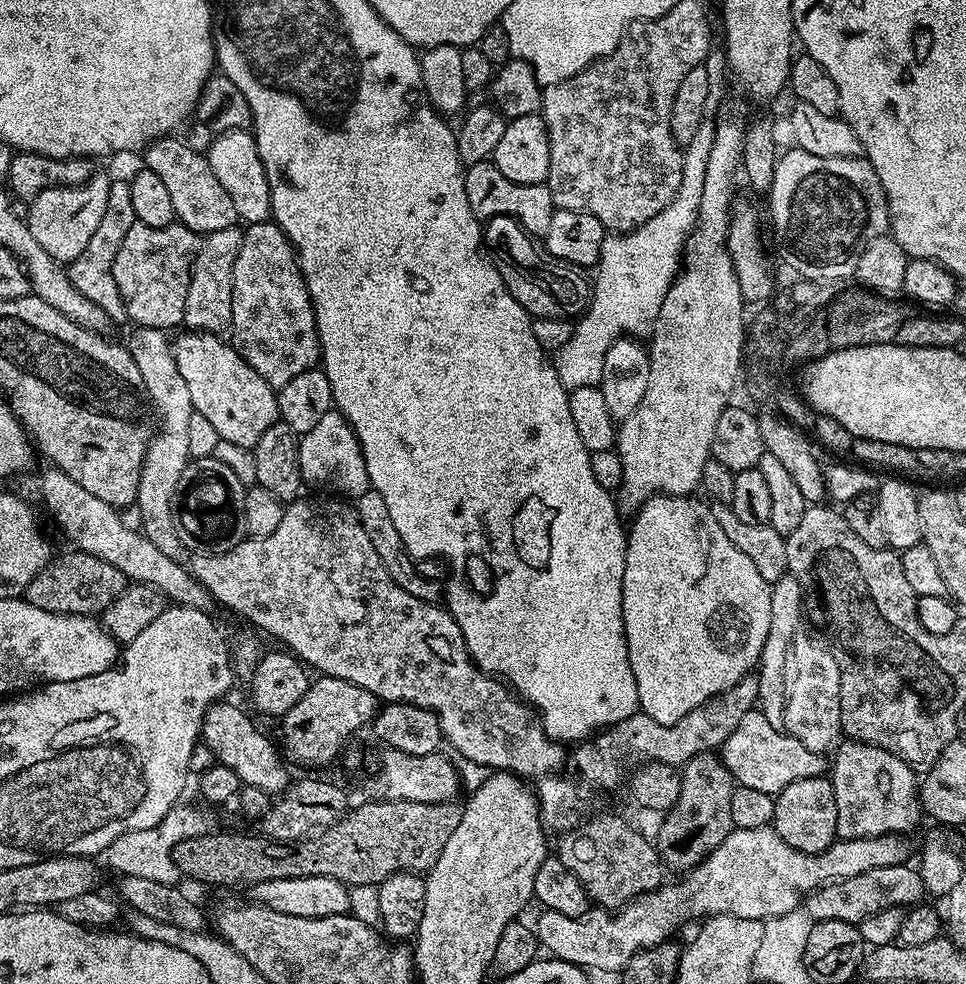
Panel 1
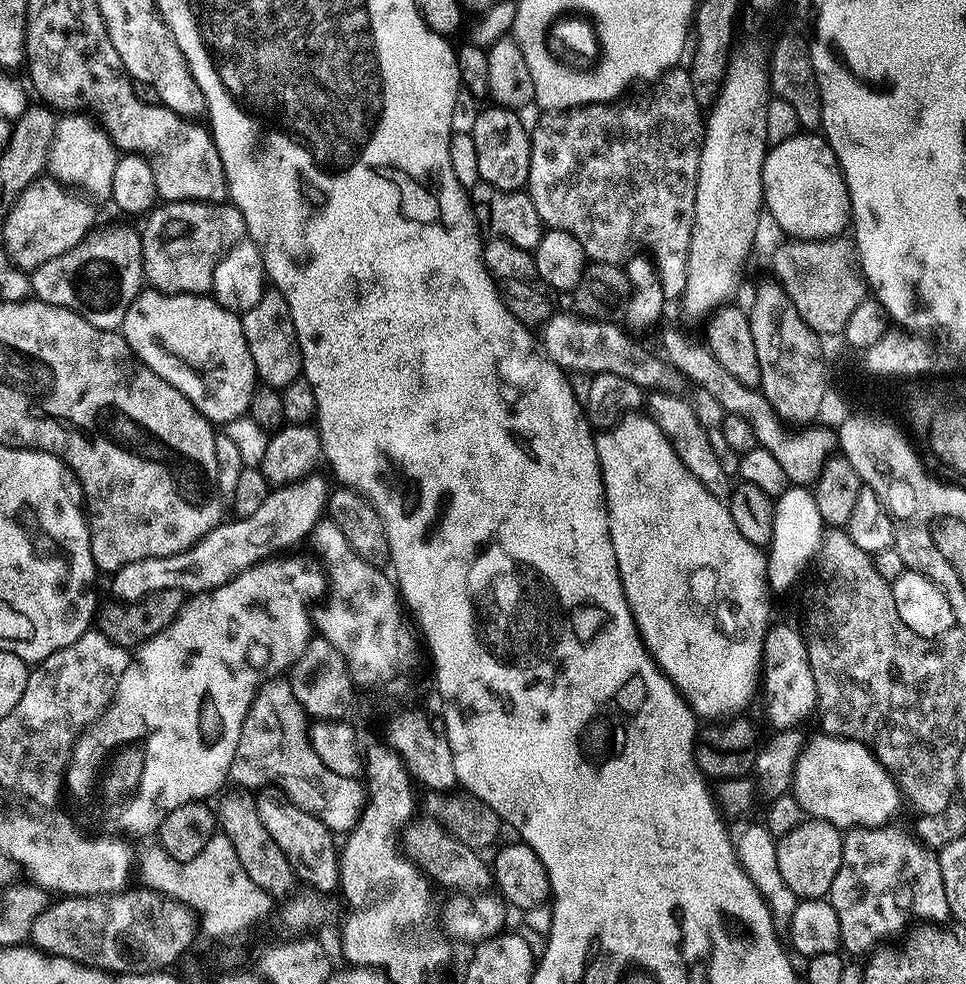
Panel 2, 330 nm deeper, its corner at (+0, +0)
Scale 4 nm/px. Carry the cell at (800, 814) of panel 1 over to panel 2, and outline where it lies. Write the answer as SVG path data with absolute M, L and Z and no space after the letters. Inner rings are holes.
M805 818L798 826L794 826L794 830L790 830L790 834L777 839L778 871L782 873L782 882L786 882L786 886L790 886L792 893L800 900L827 897L834 874L838 874L838 866L842 866L843 845L841 829L825 820Z

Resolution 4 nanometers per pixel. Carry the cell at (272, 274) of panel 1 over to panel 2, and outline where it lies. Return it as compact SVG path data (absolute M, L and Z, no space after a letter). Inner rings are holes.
M265 290L258 306L243 313L246 346L250 346L250 358L254 358L256 375L269 388L284 389L290 382L301 379L304 371L298 334L294 330L294 318L286 298L275 290Z

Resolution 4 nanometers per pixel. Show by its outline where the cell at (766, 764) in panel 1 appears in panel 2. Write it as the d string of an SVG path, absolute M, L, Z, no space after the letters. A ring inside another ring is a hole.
M819 734L807 741L801 750L797 764L792 766L790 794L798 798L798 804L812 818L830 822L836 828L878 828L889 823L888 820L900 808L902 793L892 773L880 765L880 760L862 742L846 740L843 736Z

